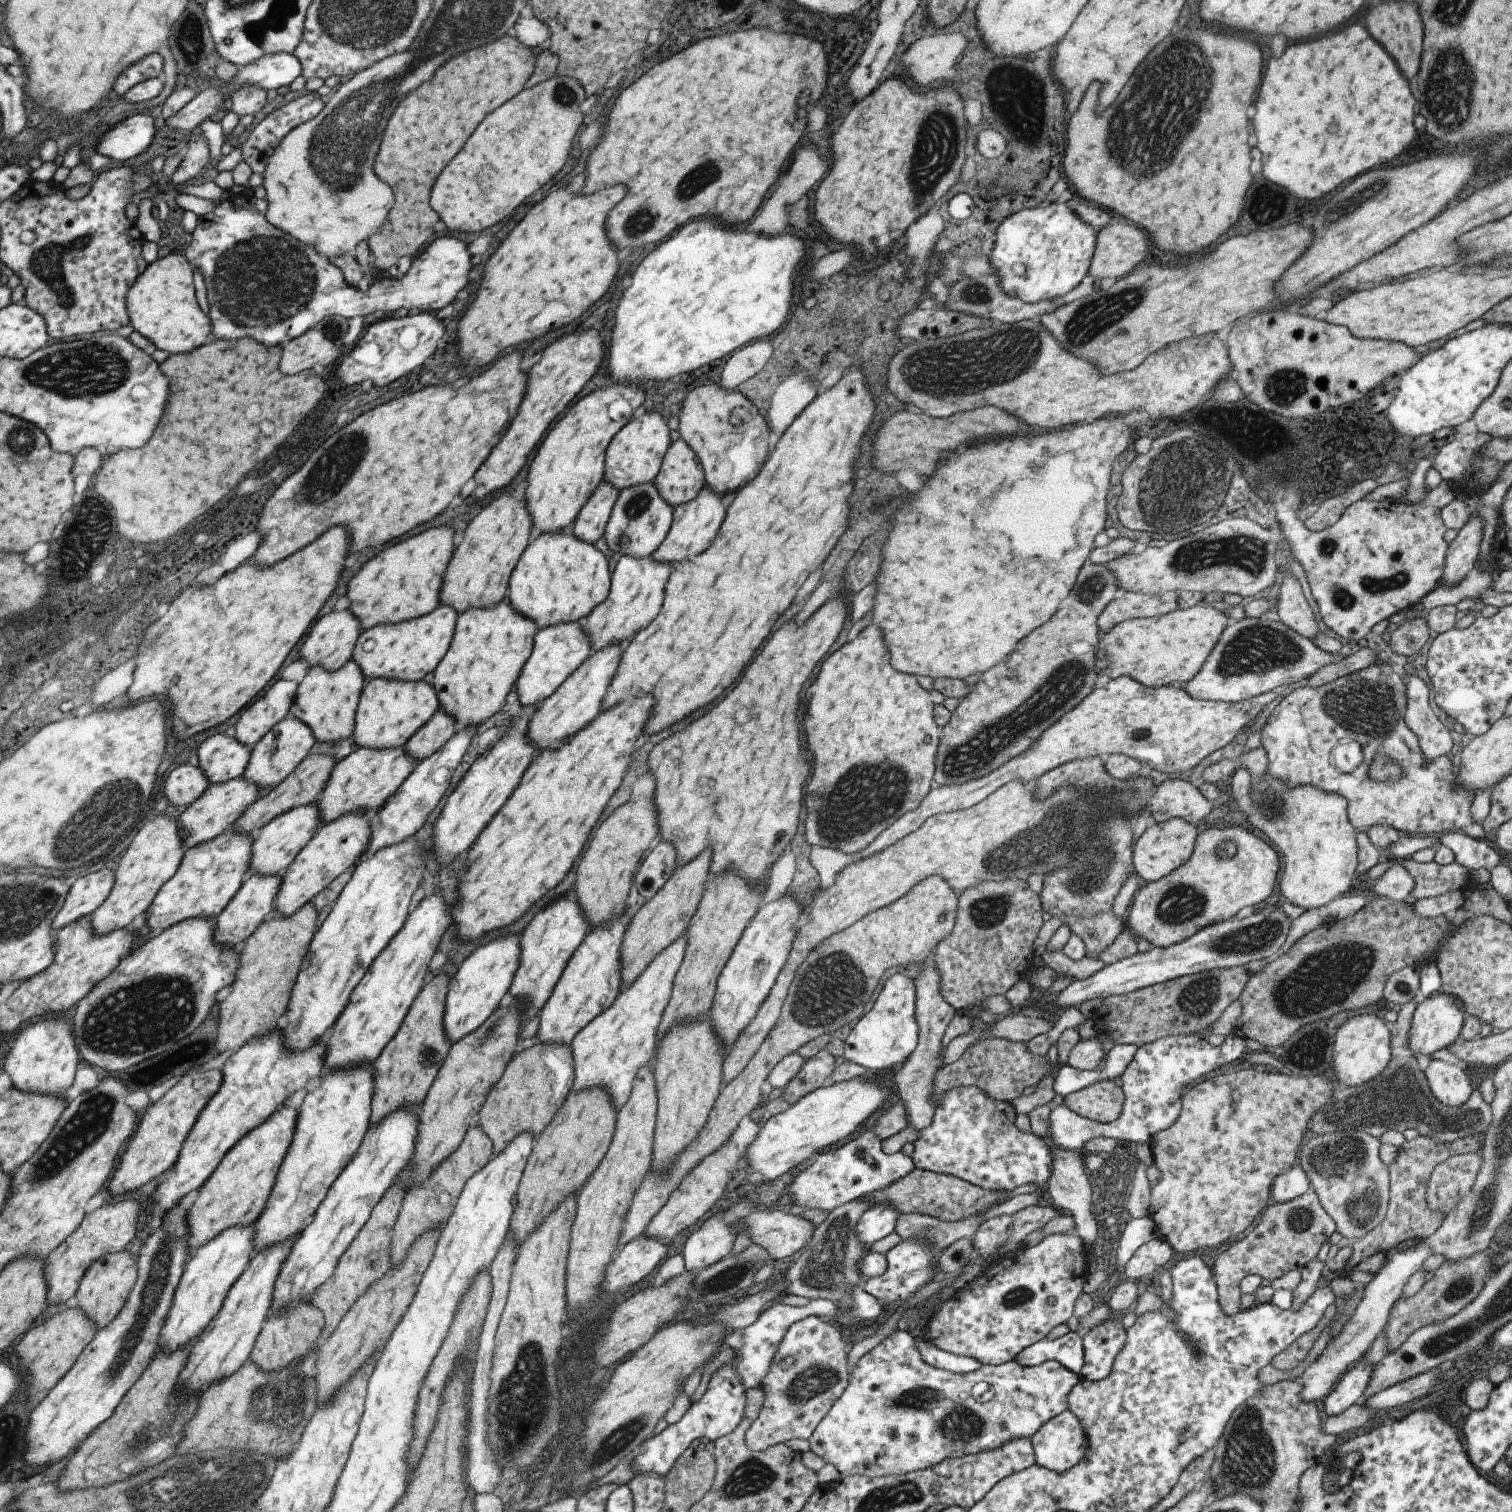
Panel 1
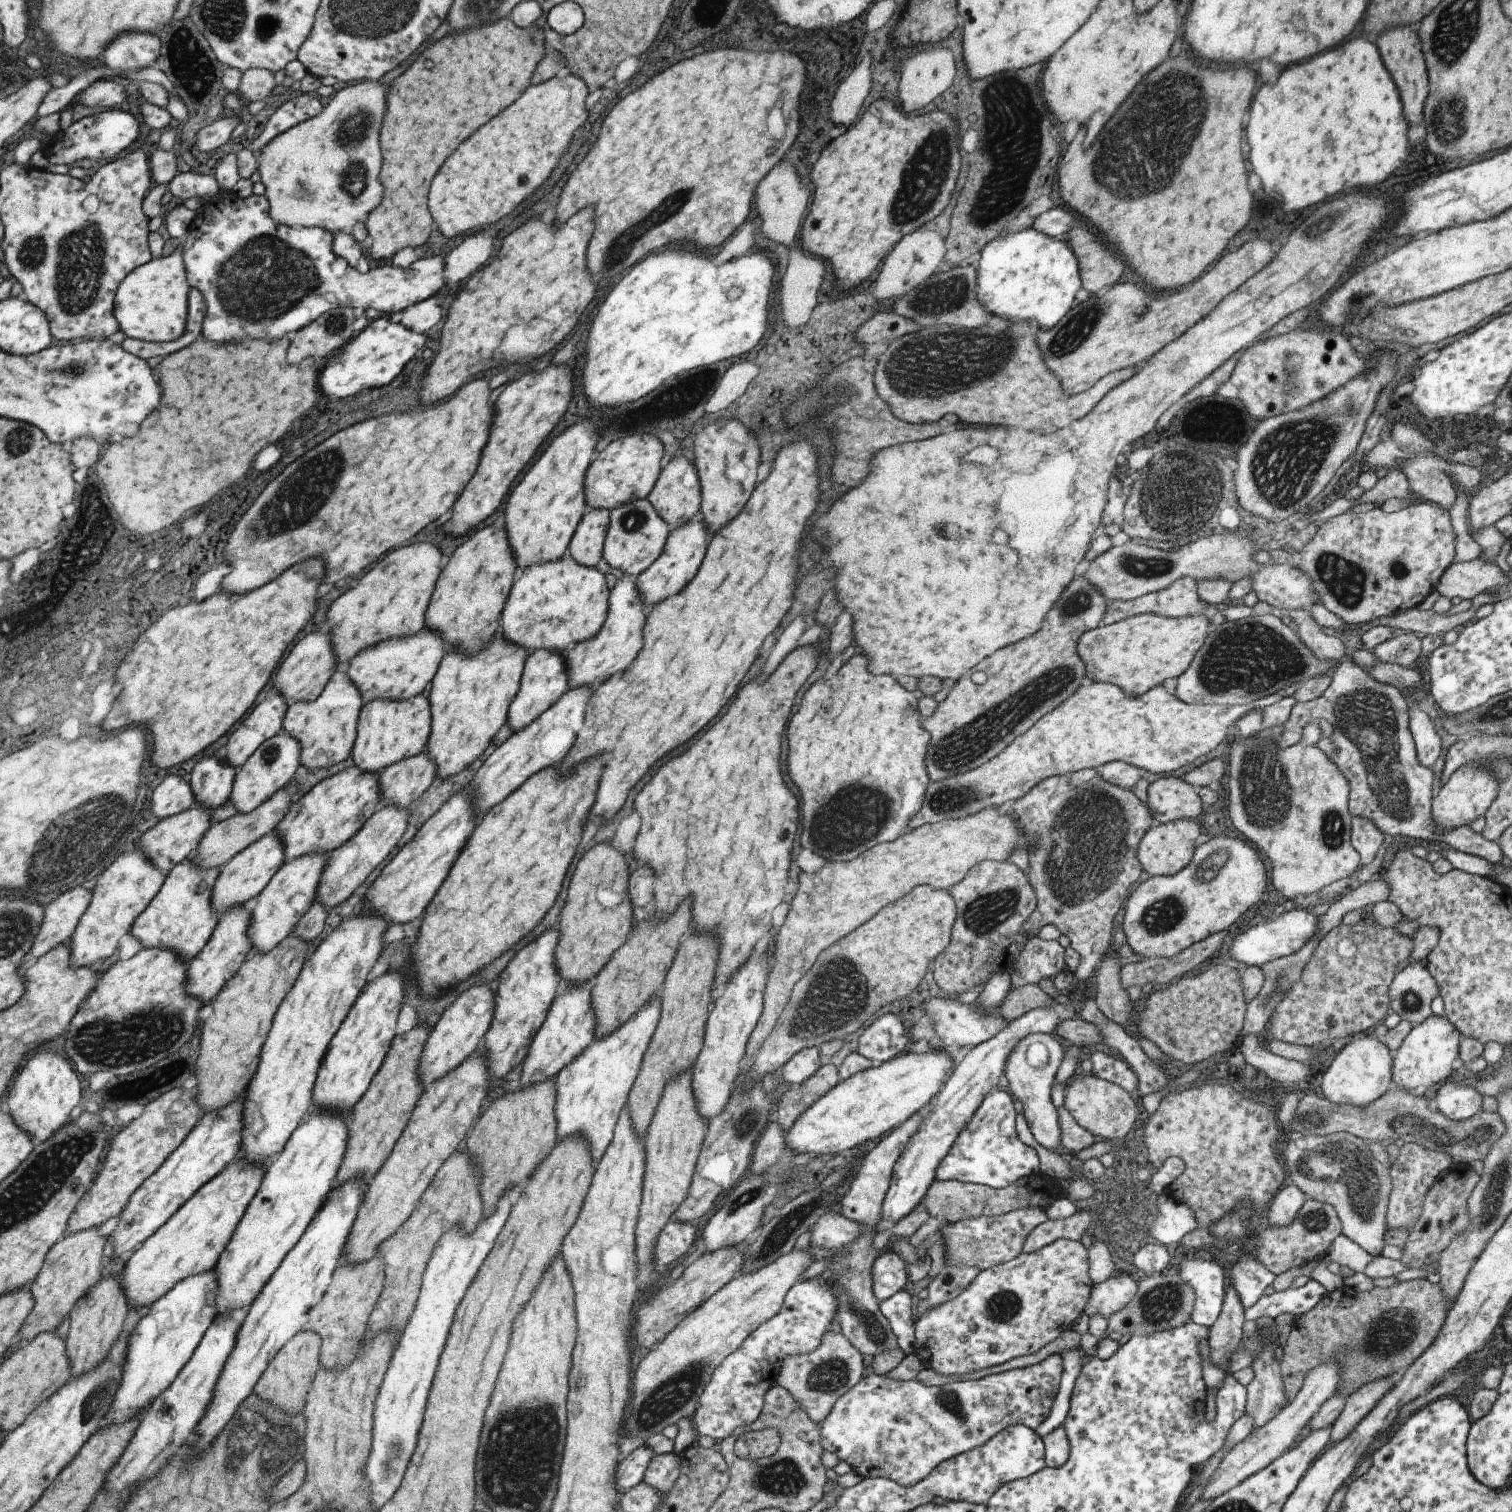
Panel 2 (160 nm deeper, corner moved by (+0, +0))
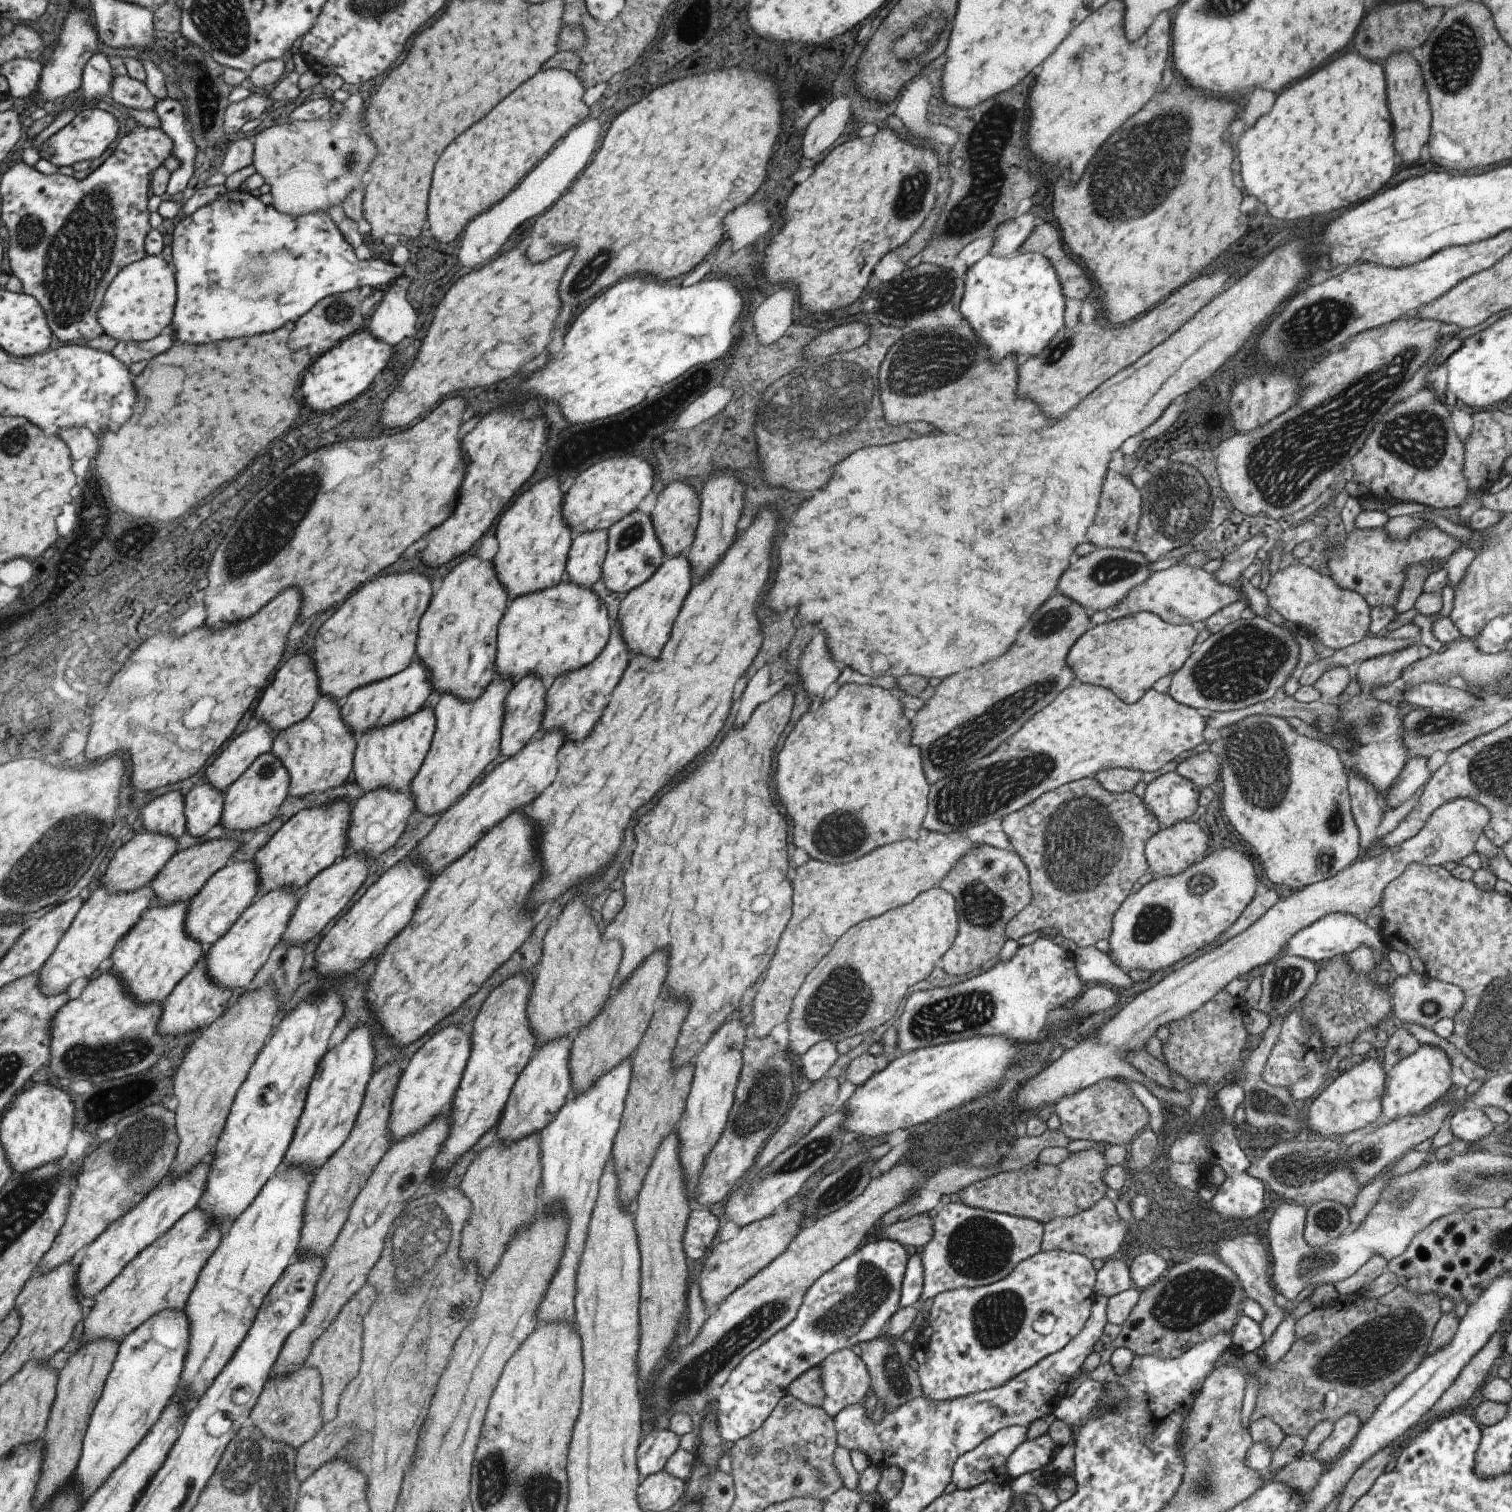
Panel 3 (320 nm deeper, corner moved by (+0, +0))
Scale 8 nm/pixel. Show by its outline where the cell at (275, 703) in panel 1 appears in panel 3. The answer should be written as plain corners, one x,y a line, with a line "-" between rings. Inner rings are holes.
252,723
206,768
206,779
225,793
261,755
272,751
275,741
276,733
268,723

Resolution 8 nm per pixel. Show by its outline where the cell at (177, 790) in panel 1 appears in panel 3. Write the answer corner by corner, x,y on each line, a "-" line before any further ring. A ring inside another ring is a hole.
172,791
153,799
142,811
145,830
181,838
188,832
185,807
187,800
181,791

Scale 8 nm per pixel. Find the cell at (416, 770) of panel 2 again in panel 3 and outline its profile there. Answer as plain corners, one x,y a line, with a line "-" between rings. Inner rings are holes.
377,788
363,793
352,806
352,826
348,830
346,854
349,851
363,854
367,862
373,863
379,854
383,854
397,842
414,808
415,800
407,788
399,789
399,792
391,792
391,788

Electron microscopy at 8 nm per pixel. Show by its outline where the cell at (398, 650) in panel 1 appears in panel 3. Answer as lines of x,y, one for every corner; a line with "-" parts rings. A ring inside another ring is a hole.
417,660
389,678
353,690
353,693
340,704
340,711
344,722
352,728
357,738
359,734
364,734
365,730
371,730
373,726
387,726
389,722
397,722
401,718
415,714
422,709
423,702
432,690
431,676
427,674
425,666

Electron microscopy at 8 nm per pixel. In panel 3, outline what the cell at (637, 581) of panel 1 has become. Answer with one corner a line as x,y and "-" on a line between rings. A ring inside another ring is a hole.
617,618
611,622
610,627
607,643
589,664
568,674
561,674
561,677
556,677
548,683
548,689
545,692
545,710
543,710
538,736
553,728
561,728
565,732
564,740
571,738
583,740
589,734
589,730
595,726
595,722
601,718
611,692
619,683
630,660
629,650
625,642
621,640
621,628
619,628

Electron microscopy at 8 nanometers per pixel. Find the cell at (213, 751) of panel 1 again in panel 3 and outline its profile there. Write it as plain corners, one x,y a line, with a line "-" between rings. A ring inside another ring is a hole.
207,779
194,785
185,798
188,834
193,837
205,836
211,828
221,823
225,795

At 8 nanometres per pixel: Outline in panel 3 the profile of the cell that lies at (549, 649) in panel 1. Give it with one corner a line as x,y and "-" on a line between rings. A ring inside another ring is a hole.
525,676
515,680
513,688
505,696
505,710
503,710
503,722
501,722
501,732
499,732
499,752
505,756
513,756
527,742
537,735
543,710
545,710
545,692
547,692
547,682
533,676

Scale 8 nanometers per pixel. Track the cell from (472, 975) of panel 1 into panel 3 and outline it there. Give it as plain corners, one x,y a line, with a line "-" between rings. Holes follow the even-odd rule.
451,1024
431,1036
409,1059
399,1077
389,1110
389,1134
391,1143
423,1130
437,1114
443,1114
449,1107
471,1050
471,1028

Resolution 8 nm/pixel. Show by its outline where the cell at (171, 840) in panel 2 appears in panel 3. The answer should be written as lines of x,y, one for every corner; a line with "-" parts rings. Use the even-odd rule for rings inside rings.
146,830
141,834
136,834
114,854
101,876
100,886
109,886
111,892
133,892
133,890
140,890
150,885
157,878
157,874
165,870
169,860
177,854
177,843
179,843
179,838
159,834
159,832

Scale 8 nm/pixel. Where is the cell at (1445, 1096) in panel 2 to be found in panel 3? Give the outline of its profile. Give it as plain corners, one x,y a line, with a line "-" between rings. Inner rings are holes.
1460,1108
1452,1114
1449,1125
1452,1134
1457,1136
1459,1140
1467,1140
1467,1142
1485,1138
1494,1126
1480,1109
1472,1111
1468,1108

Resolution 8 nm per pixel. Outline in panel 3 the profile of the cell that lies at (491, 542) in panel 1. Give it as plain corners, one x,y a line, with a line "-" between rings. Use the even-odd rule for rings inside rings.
476,555
455,565
440,583
419,620
415,654
429,670
433,690
473,702
496,674
496,629
509,599
497,580
493,562
482,561

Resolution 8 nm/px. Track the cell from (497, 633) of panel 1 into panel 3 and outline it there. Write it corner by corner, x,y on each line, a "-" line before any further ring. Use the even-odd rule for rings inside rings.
495,674
489,680
489,686
485,686
481,696
473,702
457,700
453,694
439,694
432,711
435,727
429,749
407,787
415,800
414,810
419,810
425,816
443,814
469,790
471,782
481,776
485,766
497,758
505,696
513,685
511,680
497,678

